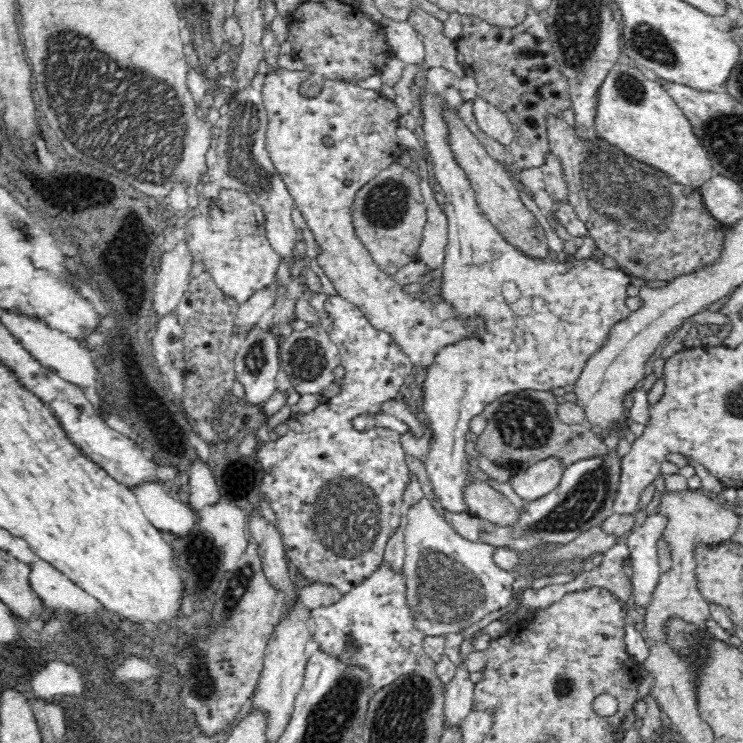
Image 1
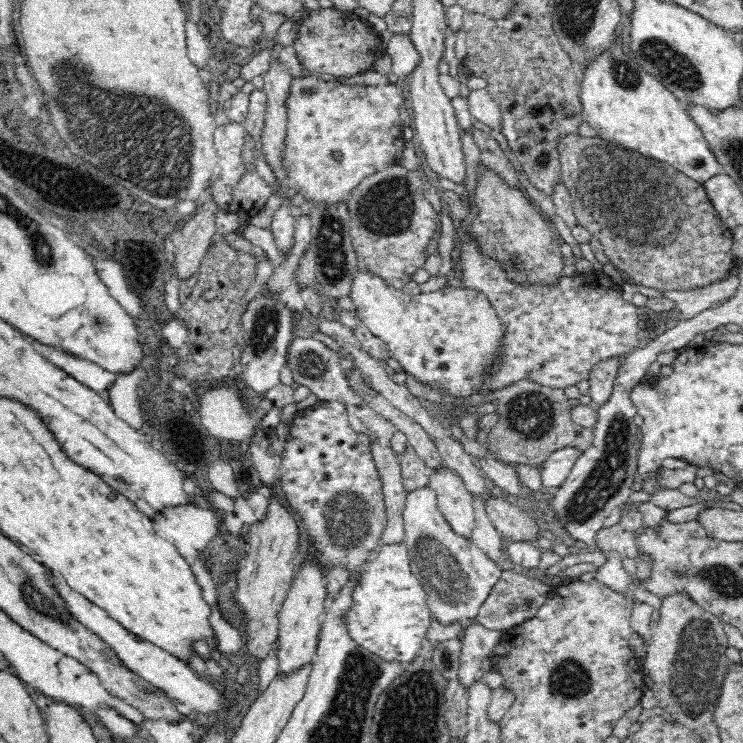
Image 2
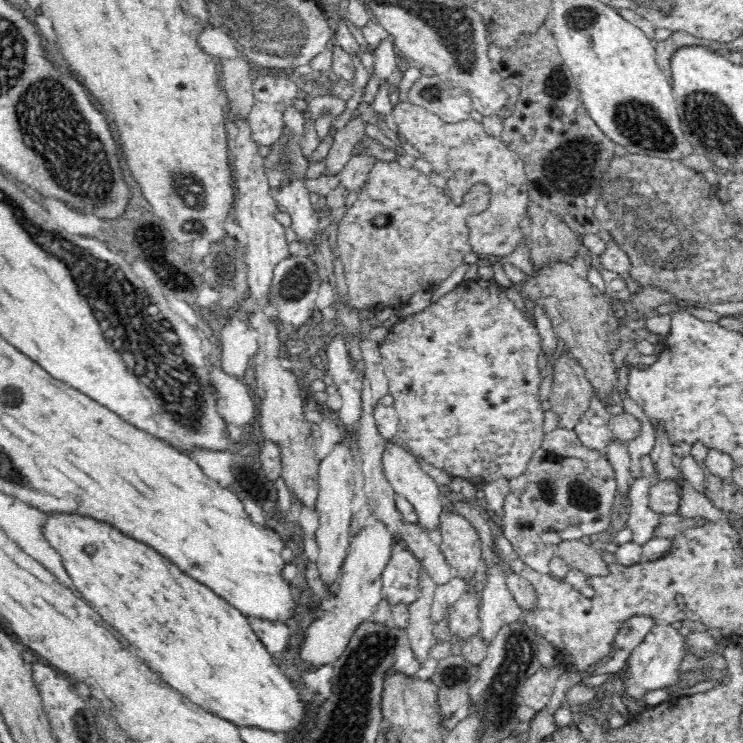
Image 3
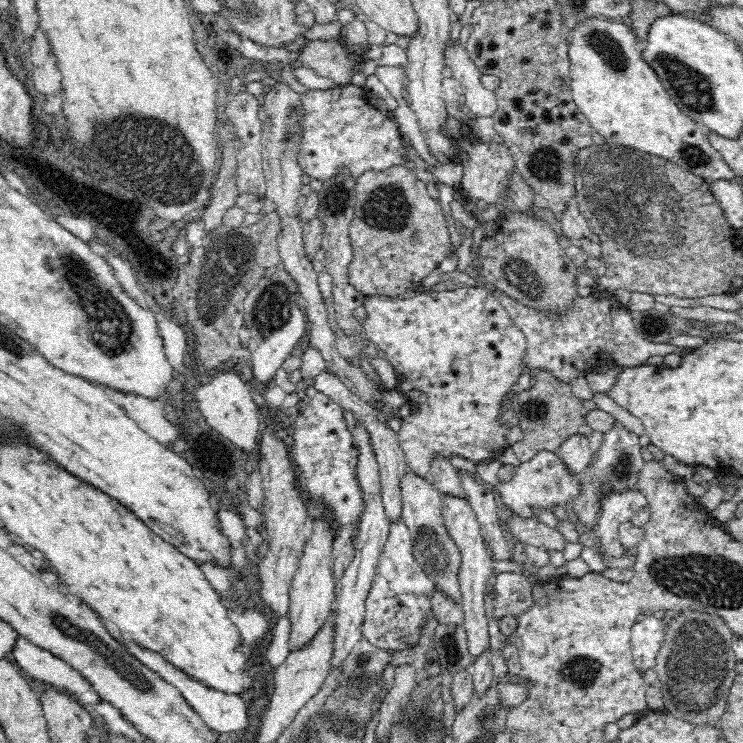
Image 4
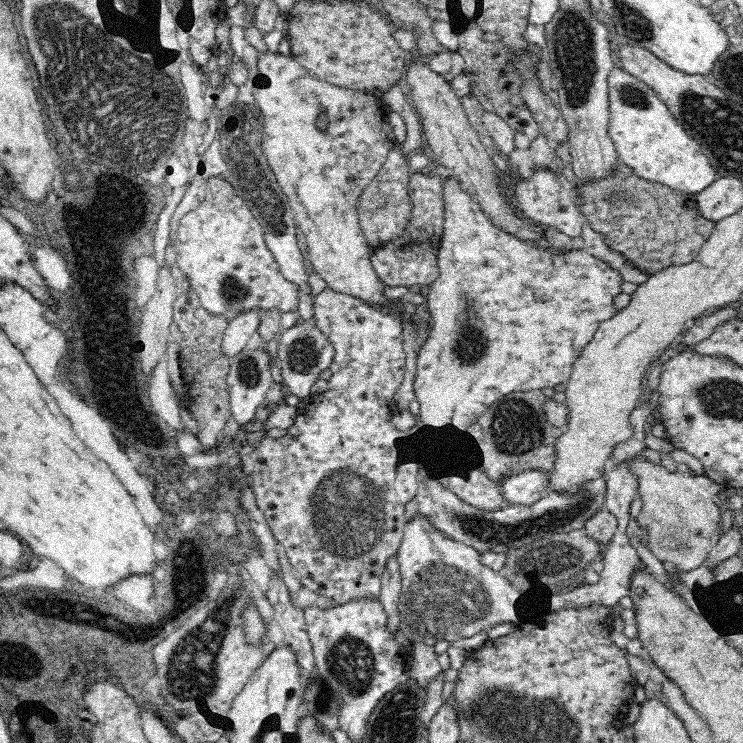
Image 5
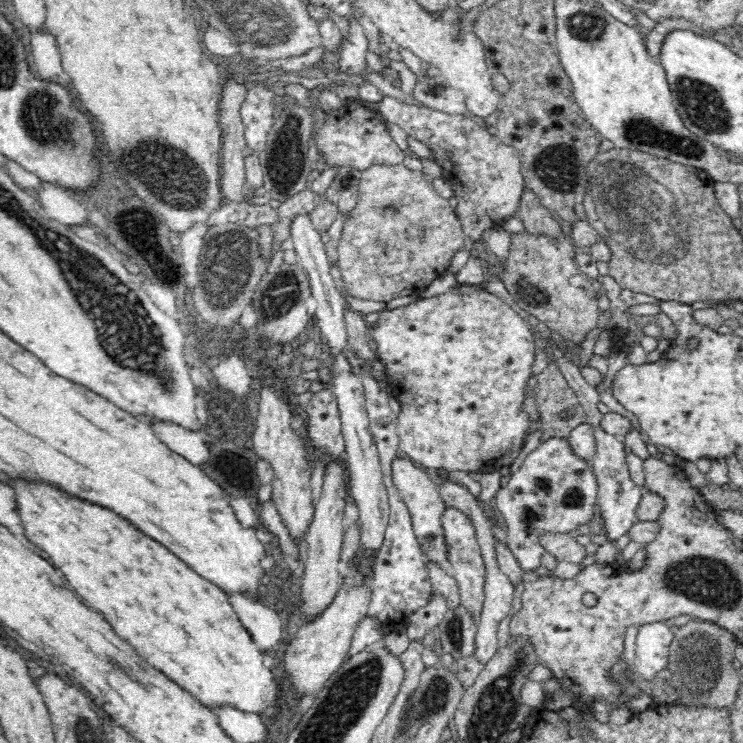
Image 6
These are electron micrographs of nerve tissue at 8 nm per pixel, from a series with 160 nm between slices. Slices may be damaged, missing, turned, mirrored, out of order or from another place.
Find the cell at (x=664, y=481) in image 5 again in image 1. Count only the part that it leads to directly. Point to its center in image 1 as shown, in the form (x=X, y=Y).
(x=693, y=518)

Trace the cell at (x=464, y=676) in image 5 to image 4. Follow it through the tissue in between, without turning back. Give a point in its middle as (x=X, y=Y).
(x=574, y=645)

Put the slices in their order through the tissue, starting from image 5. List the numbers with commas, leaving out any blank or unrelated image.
5, 1, 2, 4, 6, 3

